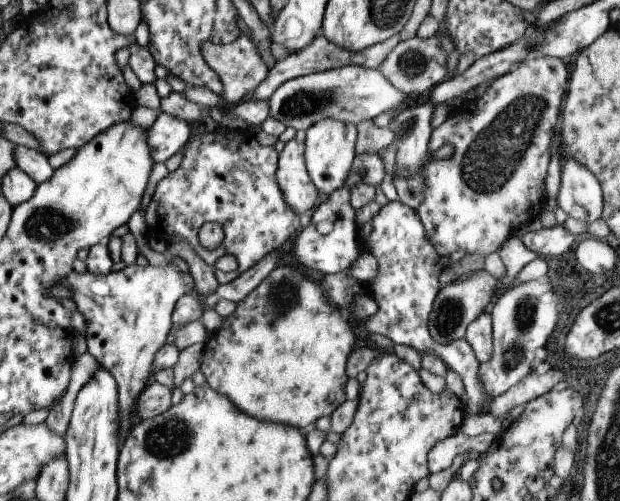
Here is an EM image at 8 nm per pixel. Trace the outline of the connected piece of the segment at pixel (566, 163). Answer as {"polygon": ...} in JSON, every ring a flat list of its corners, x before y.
{"polygon":[[562,157,556,203,568,218,593,222,603,210,600,184,582,164]]}

